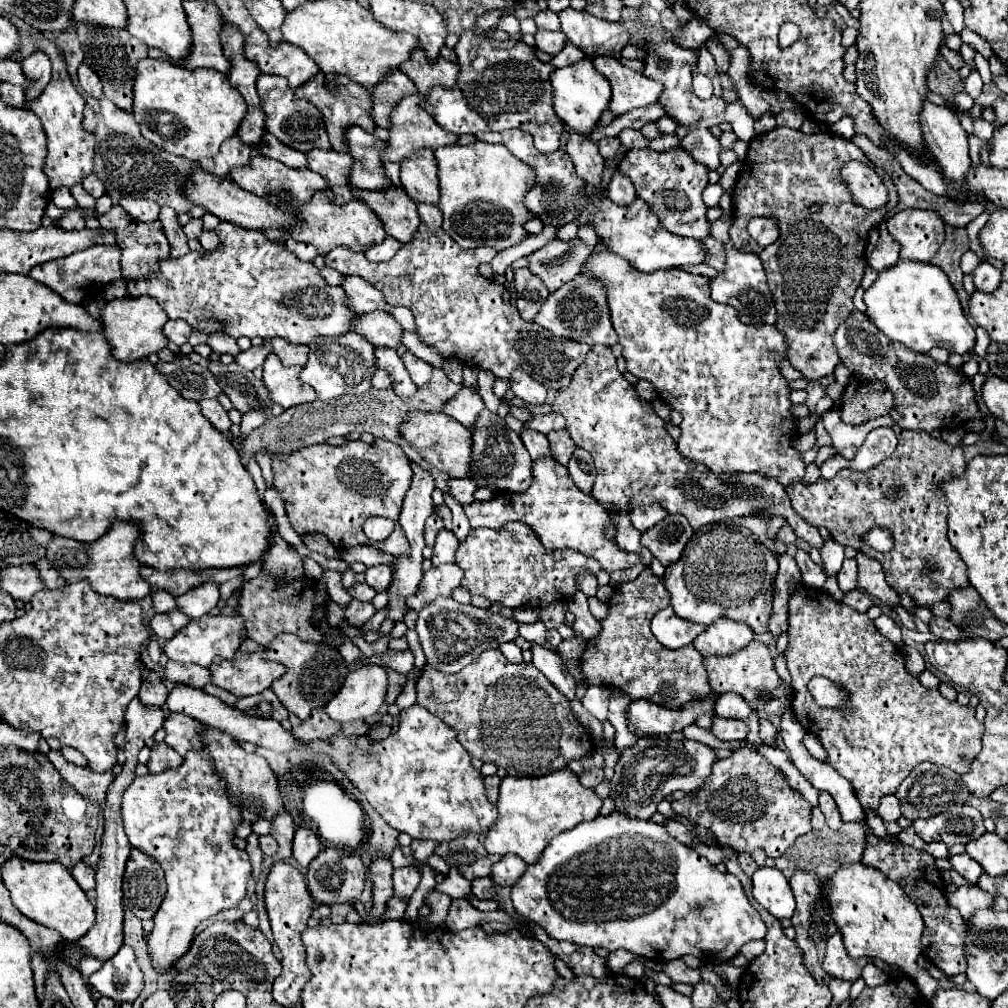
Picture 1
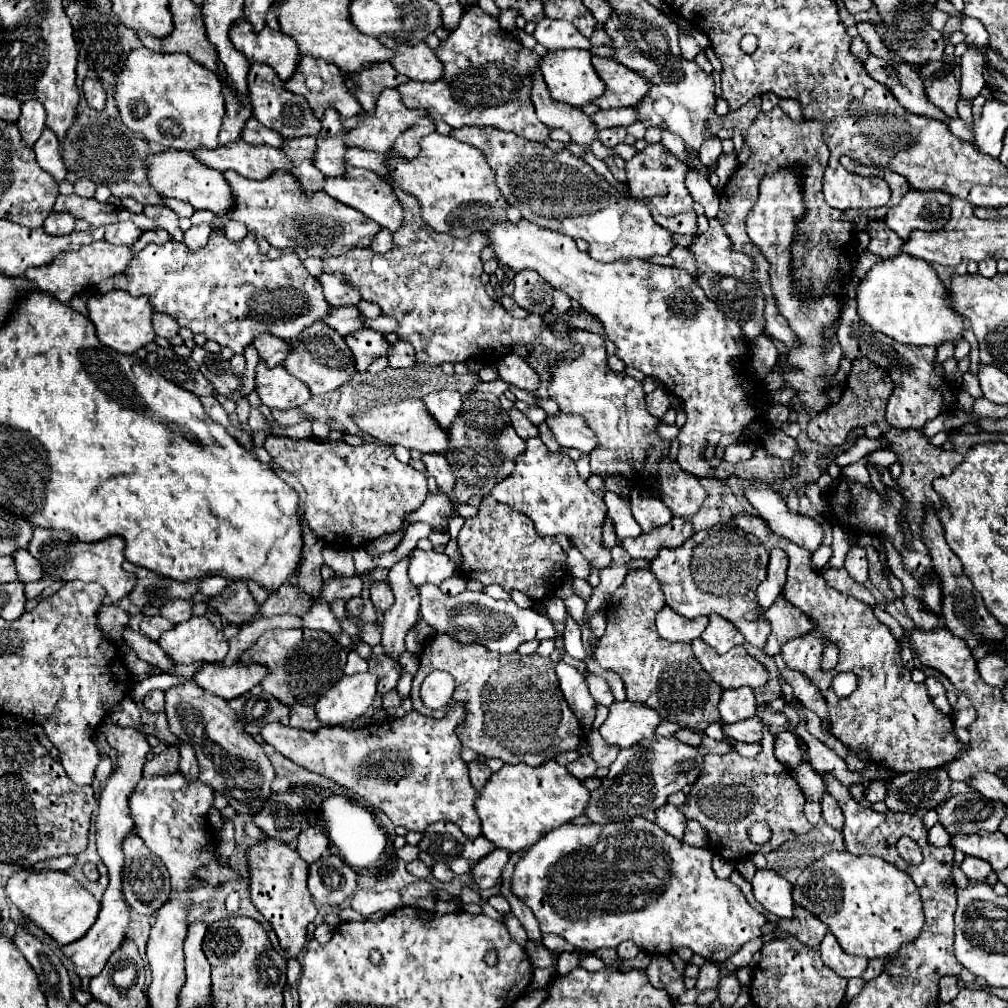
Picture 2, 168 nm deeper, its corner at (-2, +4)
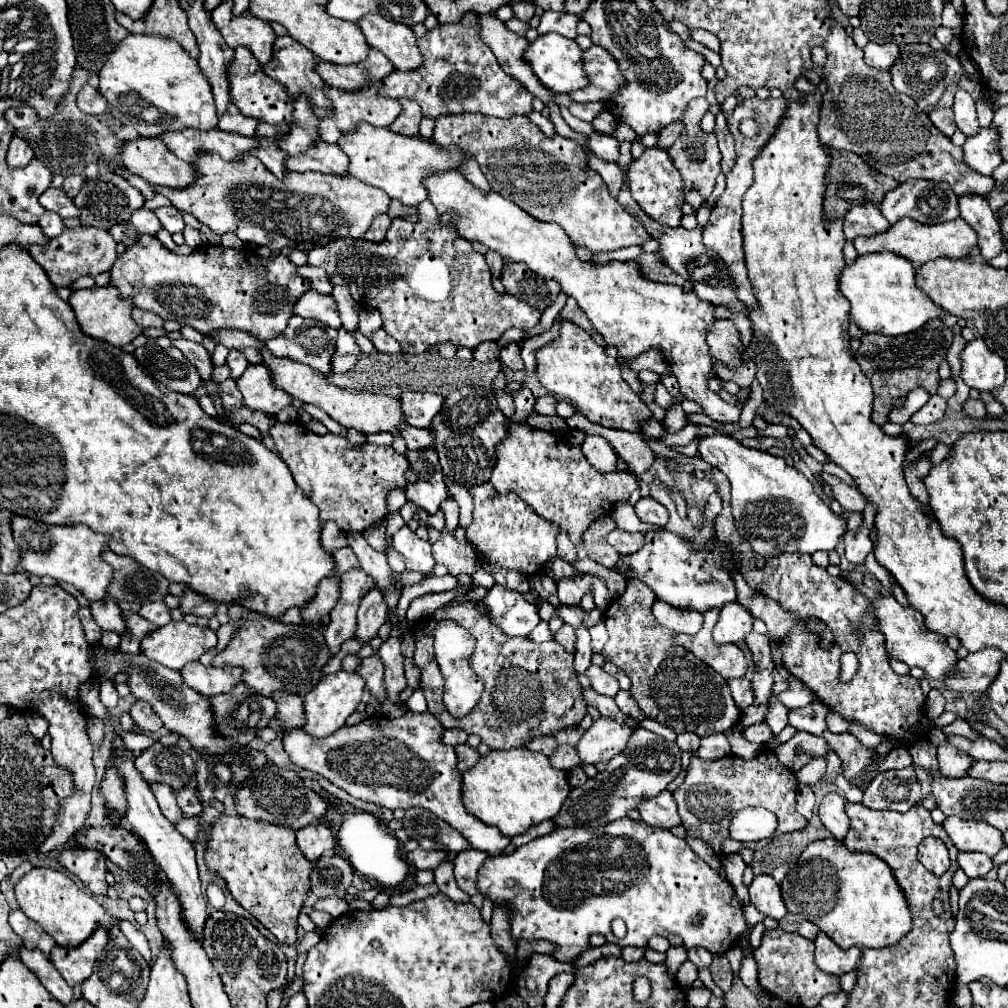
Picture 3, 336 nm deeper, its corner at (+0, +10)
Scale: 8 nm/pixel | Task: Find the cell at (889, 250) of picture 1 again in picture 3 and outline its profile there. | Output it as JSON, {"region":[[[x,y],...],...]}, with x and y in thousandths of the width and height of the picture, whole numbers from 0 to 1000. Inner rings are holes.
{"region":[[[860,200],[856,204],[846,204],[838,212],[836,230],[840,238],[848,238],[850,234],[870,234],[878,232],[884,226],[880,216],[874,212],[870,202]]]}

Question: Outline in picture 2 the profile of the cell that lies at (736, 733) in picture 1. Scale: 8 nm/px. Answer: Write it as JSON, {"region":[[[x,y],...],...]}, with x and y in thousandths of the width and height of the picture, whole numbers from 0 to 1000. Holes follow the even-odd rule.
{"region":[[[747,710],[745,714],[737,714],[733,718],[719,718],[717,726],[729,732],[731,736],[755,736],[757,718],[753,716],[753,712]]]}

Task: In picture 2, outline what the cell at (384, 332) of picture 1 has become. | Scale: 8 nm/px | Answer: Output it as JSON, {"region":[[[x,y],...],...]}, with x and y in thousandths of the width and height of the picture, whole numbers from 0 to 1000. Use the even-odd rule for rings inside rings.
{"region":[[[336,304],[336,306],[328,306],[322,321],[326,325],[332,325],[332,329],[336,329],[338,333],[344,333],[352,327],[358,327],[360,317],[362,317],[362,313],[358,313],[352,304],[346,304],[346,306]]]}

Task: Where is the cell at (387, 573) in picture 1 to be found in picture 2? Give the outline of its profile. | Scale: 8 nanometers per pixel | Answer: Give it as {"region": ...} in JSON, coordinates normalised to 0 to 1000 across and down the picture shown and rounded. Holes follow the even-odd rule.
{"region":[[[372,577],[368,581],[368,595],[370,595],[372,605],[382,607],[390,599],[390,587],[382,577]]]}

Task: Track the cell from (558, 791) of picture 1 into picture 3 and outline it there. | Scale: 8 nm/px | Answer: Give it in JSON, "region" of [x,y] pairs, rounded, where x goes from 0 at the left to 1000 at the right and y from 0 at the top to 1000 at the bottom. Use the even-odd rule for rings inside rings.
{"region":[[[507,742],[505,746],[487,744],[487,748],[477,752],[465,768],[459,768],[459,798],[463,806],[495,821],[497,827],[505,831],[519,827],[529,817],[551,812],[564,788],[566,780],[563,776],[563,766],[549,762],[541,748],[523,742]]]}

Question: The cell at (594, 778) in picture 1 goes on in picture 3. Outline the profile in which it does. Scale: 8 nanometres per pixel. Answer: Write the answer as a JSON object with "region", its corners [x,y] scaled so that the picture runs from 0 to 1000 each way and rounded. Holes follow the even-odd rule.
{"region":[[[555,740],[553,748],[547,748],[545,754],[547,754],[547,758],[551,762],[561,764],[561,766],[564,766],[564,764],[568,764],[568,762],[572,762],[576,758],[576,752],[574,752],[574,748],[572,748],[572,744],[568,740]]]}

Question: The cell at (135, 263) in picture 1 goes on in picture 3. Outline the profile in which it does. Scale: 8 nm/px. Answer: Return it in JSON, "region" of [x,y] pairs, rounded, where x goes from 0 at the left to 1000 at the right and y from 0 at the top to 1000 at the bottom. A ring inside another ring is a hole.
{"region":[[[49,187],[47,190],[41,192],[39,200],[41,200],[41,204],[45,204],[47,208],[57,210],[61,216],[80,214],[80,206],[74,204],[74,200],[64,192],[63,187]]]}

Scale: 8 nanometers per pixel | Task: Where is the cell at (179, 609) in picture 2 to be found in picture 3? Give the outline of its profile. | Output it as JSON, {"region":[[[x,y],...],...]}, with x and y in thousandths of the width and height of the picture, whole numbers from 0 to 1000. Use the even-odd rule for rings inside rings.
{"region":[[[160,595],[160,597],[144,597],[138,605],[138,609],[142,613],[146,613],[148,617],[156,619],[156,621],[164,621],[168,615],[170,615],[170,605],[166,603],[166,599]]]}

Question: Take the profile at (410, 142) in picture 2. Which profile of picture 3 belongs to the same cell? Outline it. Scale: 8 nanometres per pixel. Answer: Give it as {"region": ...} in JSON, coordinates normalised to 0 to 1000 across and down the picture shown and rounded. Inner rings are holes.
{"region":[[[396,99],[400,103],[400,113],[396,113],[396,117],[390,121],[388,129],[404,129],[406,135],[414,135],[416,133],[416,121],[418,121],[418,107],[414,105],[414,101],[410,99]]]}

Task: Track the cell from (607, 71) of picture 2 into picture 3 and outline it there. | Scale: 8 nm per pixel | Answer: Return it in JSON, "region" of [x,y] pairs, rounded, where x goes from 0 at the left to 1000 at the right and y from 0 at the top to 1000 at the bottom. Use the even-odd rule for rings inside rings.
{"region":[[[586,46],[580,50],[578,62],[584,75],[584,85],[566,93],[570,101],[602,101],[614,87],[622,83],[610,58],[602,50],[596,50],[596,46]]]}

